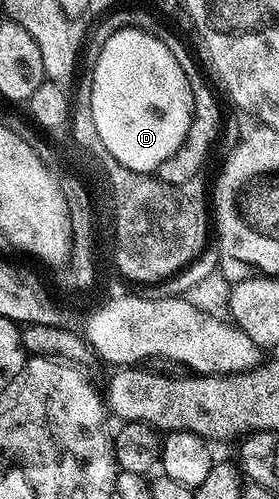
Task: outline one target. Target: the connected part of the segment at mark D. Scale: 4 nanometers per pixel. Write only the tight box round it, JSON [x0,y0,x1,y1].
[91,29,192,173]

